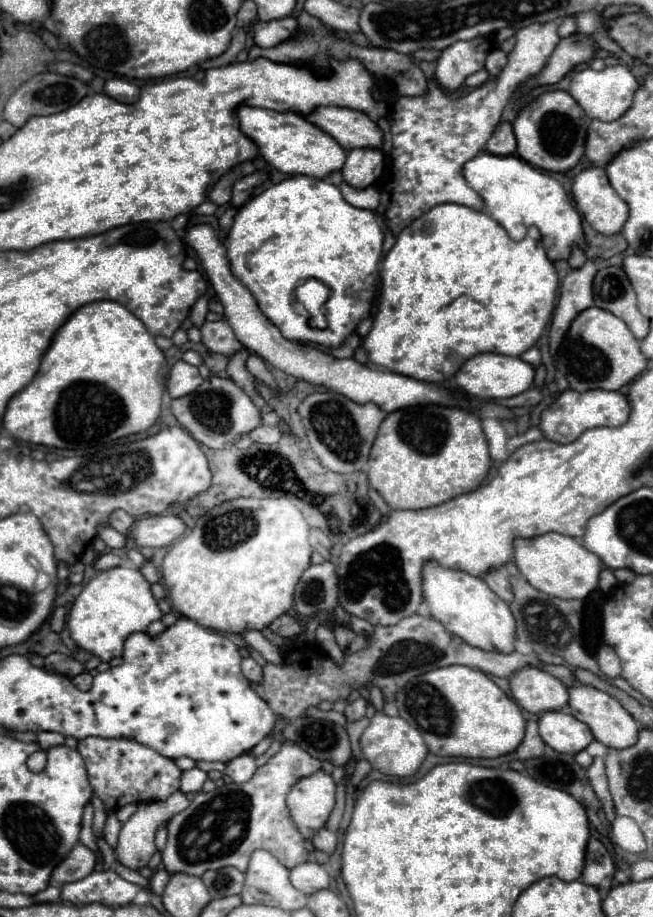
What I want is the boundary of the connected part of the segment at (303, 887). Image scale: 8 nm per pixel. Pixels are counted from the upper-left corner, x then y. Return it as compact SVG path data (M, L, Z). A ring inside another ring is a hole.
M307 861L291 869L291 883L305 895L311 895L315 891L327 889L329 887L329 875L319 863Z

